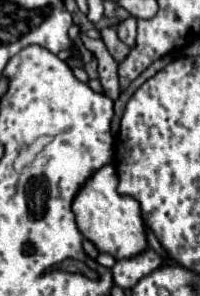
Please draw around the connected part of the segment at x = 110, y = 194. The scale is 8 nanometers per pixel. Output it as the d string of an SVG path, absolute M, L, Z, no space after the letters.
M113 164L103 166L87 180L73 200L73 214L81 234L91 240L99 252L111 254L115 260L139 256L149 248L139 202L117 192L117 172Z

